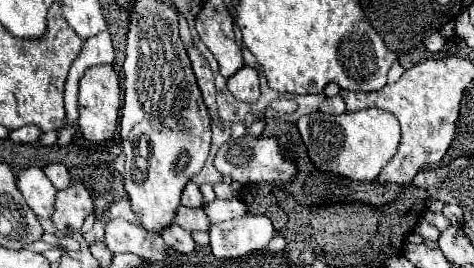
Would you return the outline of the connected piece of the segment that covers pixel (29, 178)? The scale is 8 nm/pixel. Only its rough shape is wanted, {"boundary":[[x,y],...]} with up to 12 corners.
{"boundary":[[38,167],[16,173],[34,215],[48,219],[56,189]]}

